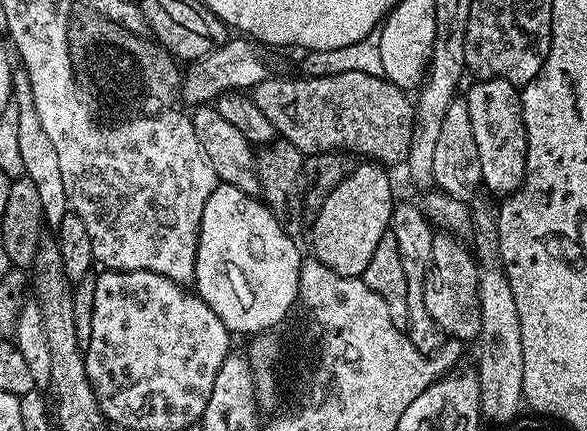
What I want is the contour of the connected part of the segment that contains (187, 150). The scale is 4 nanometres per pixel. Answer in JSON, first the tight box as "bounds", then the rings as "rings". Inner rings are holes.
{"bounds":[54,113,217,283],"rings":[[[167,113],[164,117],[151,117],[149,119],[126,120],[122,127],[111,130],[93,127],[87,133],[89,145],[87,147],[54,147],[57,151],[57,160],[61,167],[61,183],[67,185],[71,201],[76,207],[75,214],[82,214],[78,222],[91,230],[91,237],[95,239],[95,247],[100,251],[97,256],[98,264],[107,269],[136,269],[137,271],[153,271],[160,273],[180,283],[187,283],[195,276],[195,248],[199,242],[199,224],[201,215],[205,211],[205,203],[209,203],[209,195],[215,190],[217,178],[213,171],[213,163],[209,163],[209,155],[205,155],[205,147],[201,147],[201,139],[195,130],[195,122],[190,116],[183,113]],[[107,241],[113,241],[115,247],[108,254],[105,250]]]}

